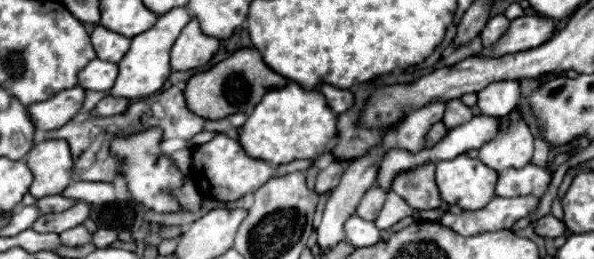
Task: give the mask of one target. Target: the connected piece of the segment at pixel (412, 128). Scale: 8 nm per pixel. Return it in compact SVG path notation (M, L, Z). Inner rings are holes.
M441 101L429 103L421 109L411 111L403 119L401 127L395 131L397 147L403 151L421 151L425 147L427 131L431 129L433 123L443 119L443 111L445 111L445 103L441 103Z

